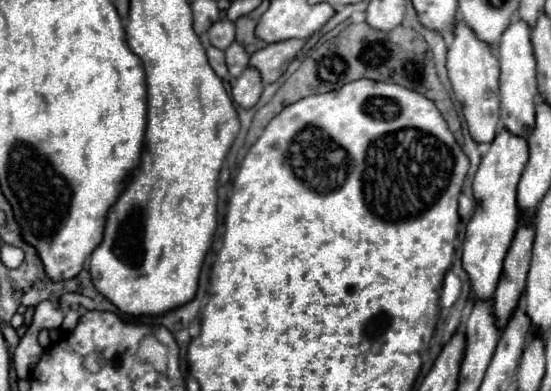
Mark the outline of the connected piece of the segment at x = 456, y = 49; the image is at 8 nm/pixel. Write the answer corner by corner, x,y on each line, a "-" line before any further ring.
456,23
454,29
454,39
448,49
448,77
454,89
456,99
462,105
462,113
468,125
468,131
476,143
492,143
498,131
498,109
500,109
500,99
498,99
498,73
500,65
496,59
496,53
480,41
472,29
468,29
464,23

